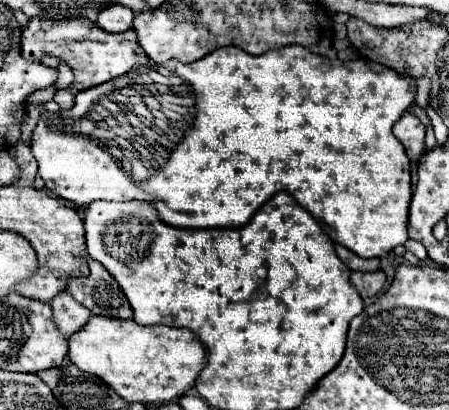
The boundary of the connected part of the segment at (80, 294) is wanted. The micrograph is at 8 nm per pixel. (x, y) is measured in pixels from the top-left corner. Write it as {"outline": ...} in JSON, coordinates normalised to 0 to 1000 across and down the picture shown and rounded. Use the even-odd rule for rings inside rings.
{"outline":[[[198,632],[198,656],[203,671],[185,680],[158,680],[149,710],[207,768],[296,778],[296,759],[283,724],[274,720],[256,680],[238,666],[238,656],[207,632]]]}

